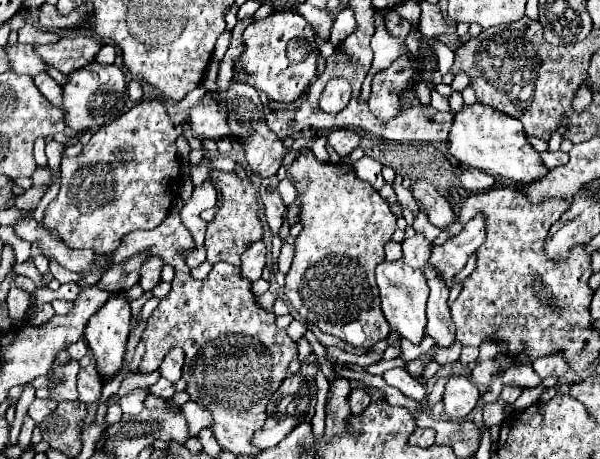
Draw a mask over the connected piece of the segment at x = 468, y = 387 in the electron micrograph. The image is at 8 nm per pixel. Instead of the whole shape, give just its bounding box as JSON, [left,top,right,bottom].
[443,377,481,419]

